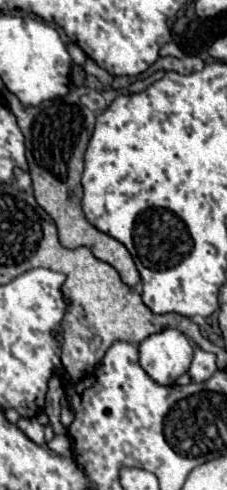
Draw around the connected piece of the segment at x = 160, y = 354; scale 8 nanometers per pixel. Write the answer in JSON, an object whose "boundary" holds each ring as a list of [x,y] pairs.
{"boundary":[[[165,328],[151,334],[139,344],[141,368],[159,384],[173,384],[183,376],[193,360],[193,346],[189,338],[175,330]]]}

